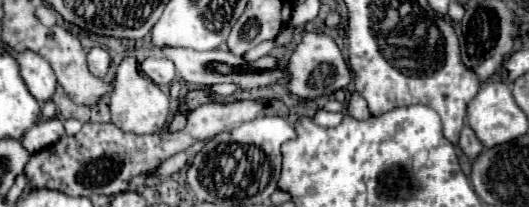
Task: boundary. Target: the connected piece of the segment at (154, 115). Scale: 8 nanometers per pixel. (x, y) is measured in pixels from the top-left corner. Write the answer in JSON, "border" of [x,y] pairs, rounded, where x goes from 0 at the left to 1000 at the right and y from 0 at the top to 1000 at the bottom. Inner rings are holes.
{"border":[[[238,271],[219,338],[216,377],[216,435],[208,454],[208,531],[212,531],[212,589],[231,618],[234,638],[253,638],[253,647],[291,647],[314,618],[321,522],[318,522],[318,464],[291,406],[268,338],[261,338],[261,290],[257,271]]]}

